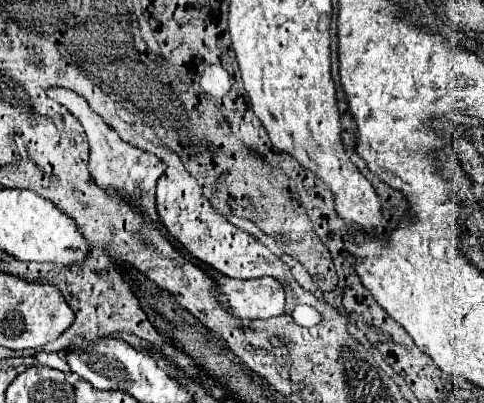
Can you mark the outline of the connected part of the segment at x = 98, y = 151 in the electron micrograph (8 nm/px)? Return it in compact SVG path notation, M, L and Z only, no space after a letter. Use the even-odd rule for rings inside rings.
M51 88L49 90L49 96L53 100L57 100L59 104L63 104L67 110L71 110L79 122L83 124L85 128L85 134L89 138L89 144L91 144L91 158L89 158L89 172L95 180L95 184L103 190L111 190L115 194L121 194L121 196L127 196L129 202L143 214L147 214L153 222L153 226L157 226L159 222L159 216L155 212L155 184L159 180L159 176L165 172L165 162L161 162L157 156L149 154L149 152L143 152L127 142L123 142L117 132L113 128L109 128L103 118L99 114L95 114L89 104L85 102L85 98L77 96L75 92L71 90L65 90L65 88ZM135 190L141 190L141 198L137 200L135 198Z

